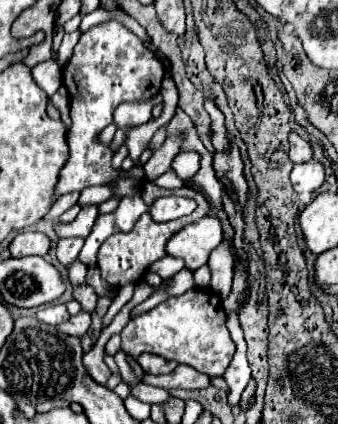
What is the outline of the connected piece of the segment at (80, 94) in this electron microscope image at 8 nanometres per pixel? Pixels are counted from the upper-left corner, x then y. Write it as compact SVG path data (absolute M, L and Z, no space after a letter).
M103 22L89 28L77 42L71 60L63 66L63 86L71 104L71 132L69 132L69 160L63 166L55 184L55 200L67 192L81 192L89 186L107 184L117 178L117 170L111 168L111 150L97 144L97 134L113 122L113 110L123 102L149 100L161 90L165 74L163 62L153 56L143 42L119 22Z

